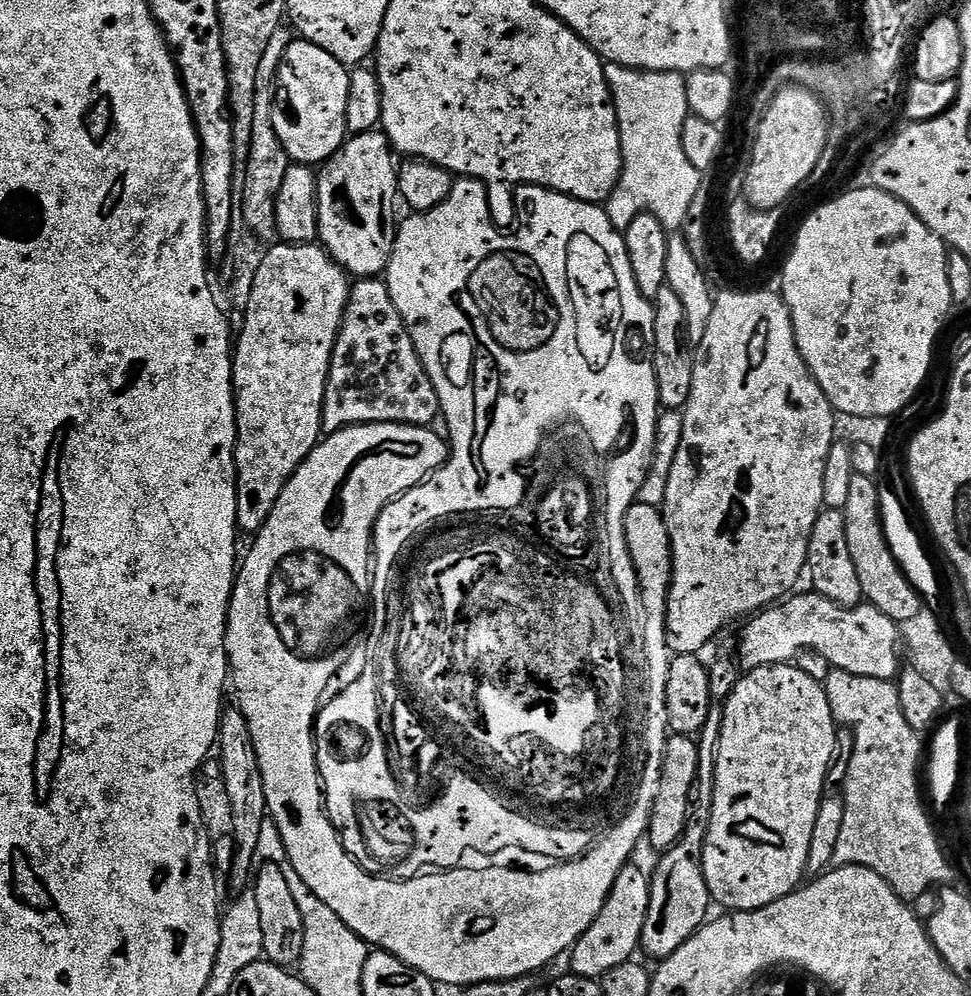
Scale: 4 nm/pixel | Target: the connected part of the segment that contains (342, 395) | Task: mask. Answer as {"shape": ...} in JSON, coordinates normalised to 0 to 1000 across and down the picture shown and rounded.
{"shape":[[[391,279],[368,280],[361,286],[358,309],[354,313],[354,322],[352,323],[350,334],[346,340],[346,346],[342,352],[342,366],[340,367],[340,376],[336,384],[336,400],[334,401],[334,434],[338,436],[350,434],[354,430],[365,430],[369,426],[432,426],[434,428],[441,428],[451,416],[453,416],[451,396],[447,392],[447,388],[435,367],[430,351],[420,334],[420,328],[414,323],[414,315],[410,315],[410,307],[406,307],[406,303],[402,299],[402,291],[399,284]]]}

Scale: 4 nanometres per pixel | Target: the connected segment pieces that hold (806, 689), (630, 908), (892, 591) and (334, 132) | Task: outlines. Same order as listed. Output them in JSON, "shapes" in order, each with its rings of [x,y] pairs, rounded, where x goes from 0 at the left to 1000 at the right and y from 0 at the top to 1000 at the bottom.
{"shapes":[[[[816,665],[767,674],[749,703],[745,704],[744,712],[746,720],[744,721],[742,743],[738,745],[737,751],[735,797],[732,805],[733,816],[731,817],[730,835],[726,841],[723,868],[727,889],[730,890],[730,898],[738,909],[742,907],[746,914],[751,917],[775,916],[801,906],[801,902],[809,902],[814,897],[825,891],[826,885],[829,883],[827,880],[830,880],[832,869],[834,841],[838,838],[838,821],[842,821],[842,809],[848,805],[851,798],[849,786],[852,785],[853,775],[862,757],[863,728],[859,717],[855,713],[855,705],[848,686],[834,681],[834,677],[826,677],[826,673]]],[[[651,865],[643,869],[630,887],[629,896],[617,915],[616,922],[591,947],[586,957],[585,970],[589,976],[600,981],[619,983],[630,972],[652,963],[652,957],[659,950],[660,936],[670,906],[669,889],[666,877],[664,880]]],[[[878,475],[875,500],[867,512],[871,520],[871,540],[875,543],[875,557],[880,559],[880,569],[884,572],[884,584],[888,584],[890,602],[928,628],[944,619],[950,613],[950,603],[912,544],[906,520],[906,490],[901,486],[899,479]]],[[[302,39],[284,75],[284,101],[280,103],[286,143],[302,166],[333,166],[353,147],[360,136],[356,120],[360,86],[359,69],[344,54],[336,54],[318,40]]]]}

